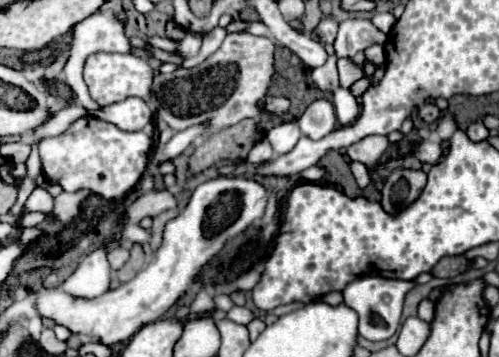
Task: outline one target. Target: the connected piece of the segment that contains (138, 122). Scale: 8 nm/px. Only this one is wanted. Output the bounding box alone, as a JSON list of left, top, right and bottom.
[92,97,152,131]

